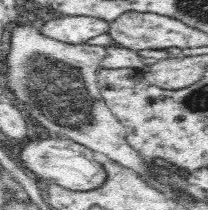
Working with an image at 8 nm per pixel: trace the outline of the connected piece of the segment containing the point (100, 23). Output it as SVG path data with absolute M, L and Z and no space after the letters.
M63 16L46 22L41 33L64 43L84 44L92 37L108 34L110 26L110 21L99 17Z

